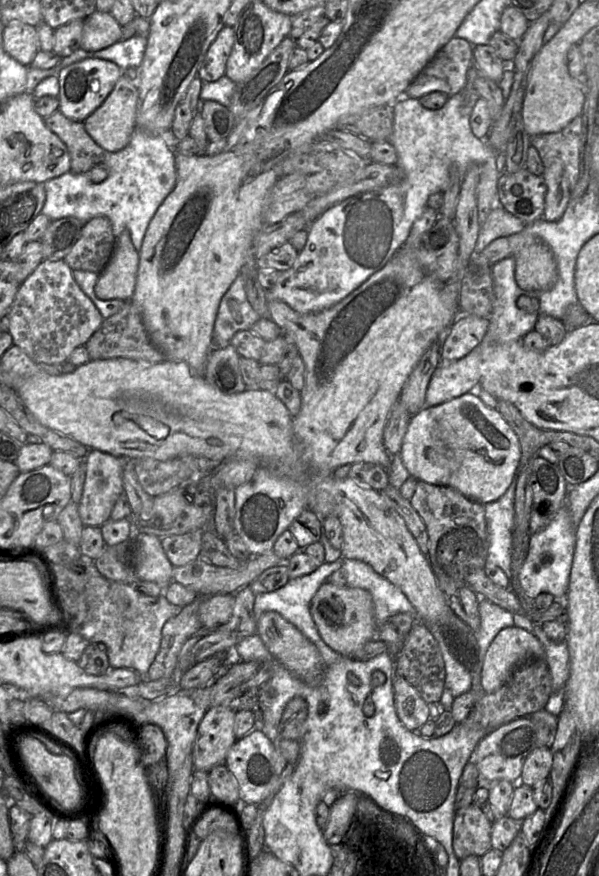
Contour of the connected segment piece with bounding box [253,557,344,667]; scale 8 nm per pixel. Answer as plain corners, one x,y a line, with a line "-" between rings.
340,557
331,563
324,562
314,572
305,576
290,579
283,587
276,591
255,595
254,601
253,611
256,623
264,612
275,611
279,613
315,645
326,667
332,665
335,661
338,661
342,656
331,649
320,637
310,614
310,602
318,588
327,581
328,577
334,571
342,567
343,560
344,558

